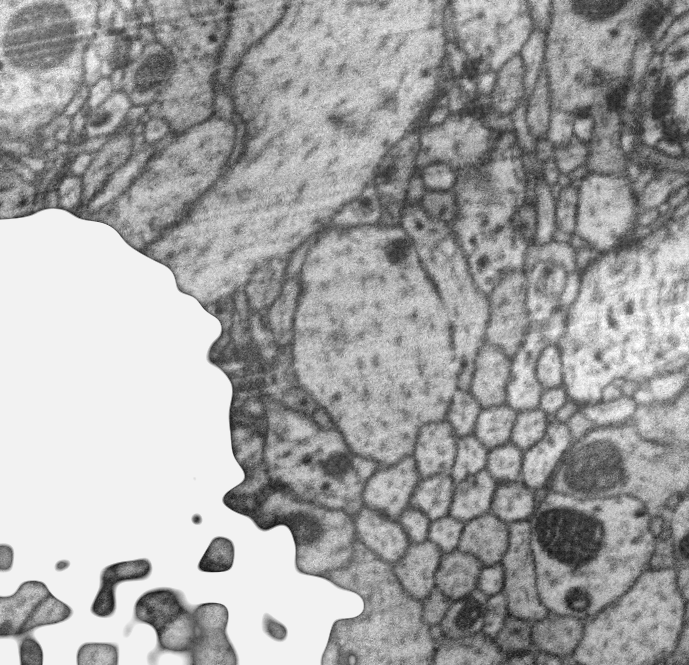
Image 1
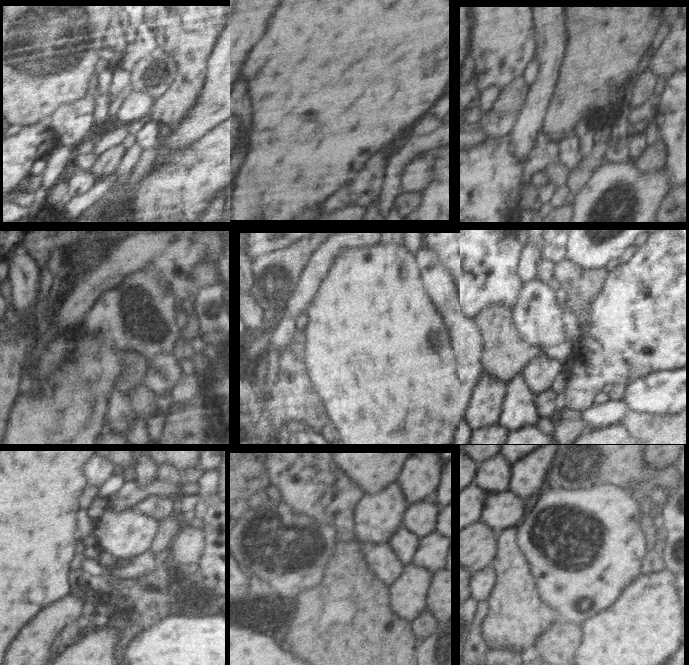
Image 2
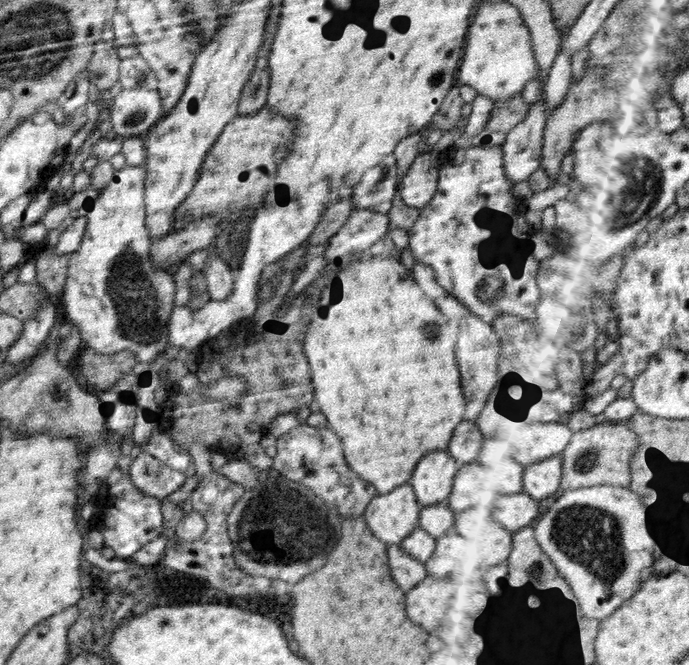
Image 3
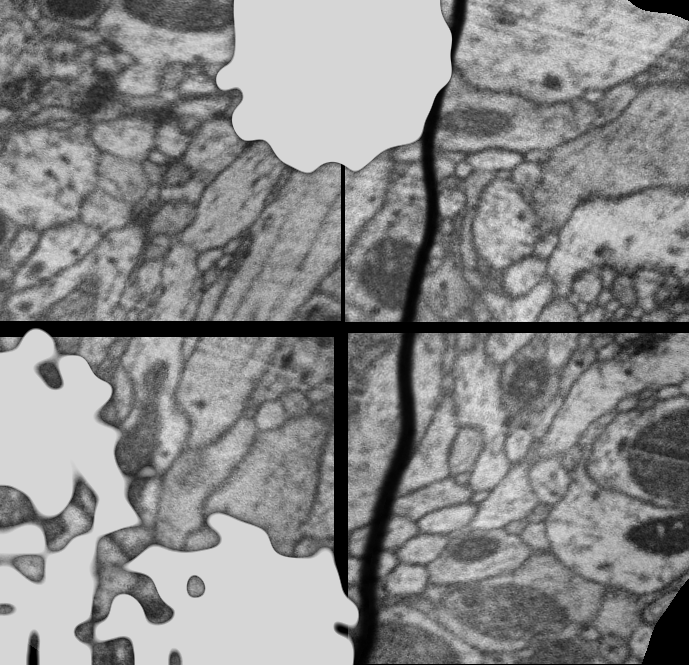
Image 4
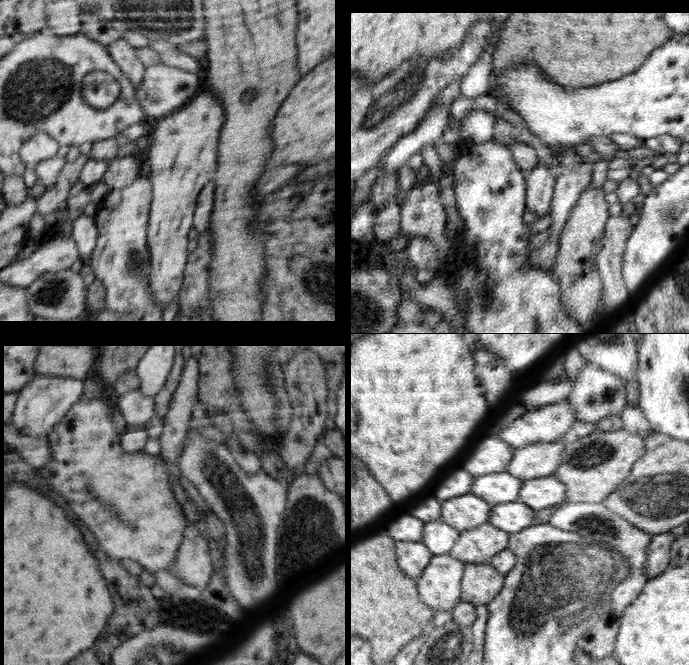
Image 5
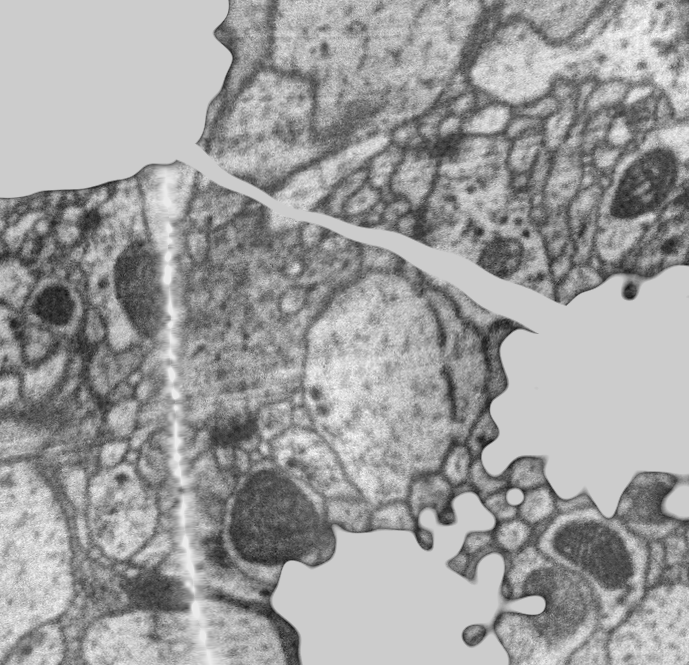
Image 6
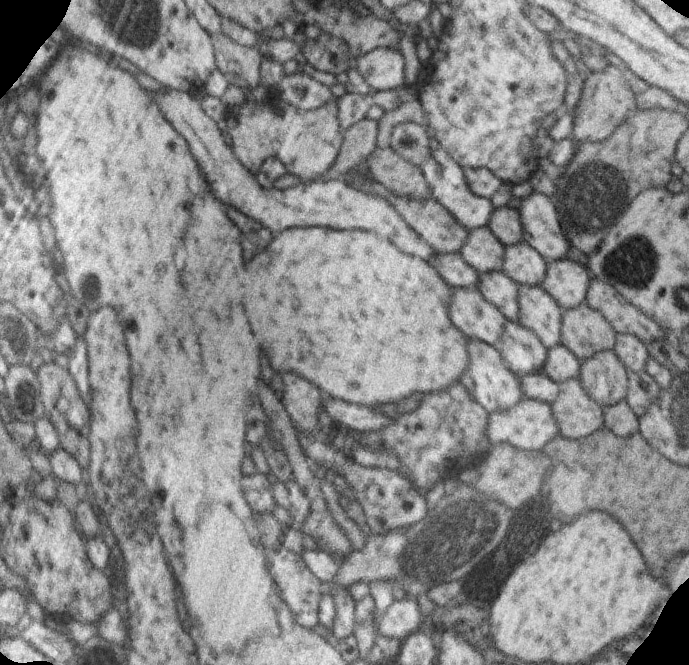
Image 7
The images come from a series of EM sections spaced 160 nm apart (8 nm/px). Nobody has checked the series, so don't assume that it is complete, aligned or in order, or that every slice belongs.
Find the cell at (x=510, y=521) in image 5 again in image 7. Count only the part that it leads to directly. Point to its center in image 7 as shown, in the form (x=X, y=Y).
(x=567, y=282)

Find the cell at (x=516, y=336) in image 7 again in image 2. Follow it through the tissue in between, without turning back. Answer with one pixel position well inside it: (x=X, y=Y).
(x=421, y=518)

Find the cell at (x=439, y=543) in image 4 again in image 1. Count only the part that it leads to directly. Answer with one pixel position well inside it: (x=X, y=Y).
(x=531, y=428)

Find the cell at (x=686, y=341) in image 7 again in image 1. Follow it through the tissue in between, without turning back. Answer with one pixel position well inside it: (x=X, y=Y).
(x=556, y=635)

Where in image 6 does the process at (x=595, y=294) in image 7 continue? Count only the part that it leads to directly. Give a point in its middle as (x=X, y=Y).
(x=552, y=612)

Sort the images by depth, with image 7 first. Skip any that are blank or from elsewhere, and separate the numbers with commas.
7, 1, 2, 3, 6, 5, 4

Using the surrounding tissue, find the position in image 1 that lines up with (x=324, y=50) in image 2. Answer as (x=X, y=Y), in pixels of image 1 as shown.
(x=330, y=51)

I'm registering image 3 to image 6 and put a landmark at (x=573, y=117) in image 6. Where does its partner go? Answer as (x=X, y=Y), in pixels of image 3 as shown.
(x=559, y=135)

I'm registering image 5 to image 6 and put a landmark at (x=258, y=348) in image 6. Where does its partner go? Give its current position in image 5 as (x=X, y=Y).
(x=280, y=364)

